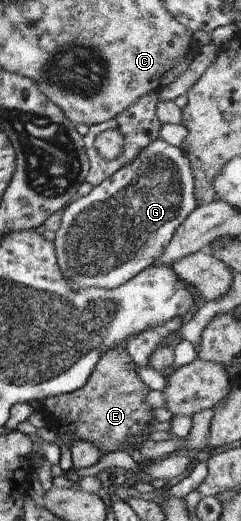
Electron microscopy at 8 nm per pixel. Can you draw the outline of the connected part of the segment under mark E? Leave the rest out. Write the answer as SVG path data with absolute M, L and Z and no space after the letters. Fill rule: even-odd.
M110 347L109 351L106 351L97 361L89 379L82 388L65 395L47 397L39 404L38 410L44 416L46 426L58 436L57 441L60 440L68 448L71 447L71 437L79 437L79 439L89 441L95 447L99 447L99 451L103 454L126 450L134 455L134 449L129 450L128 448L135 448L141 441L148 439L147 423L155 420L153 408L145 403L145 395L148 390L135 373L135 364L124 347Z

